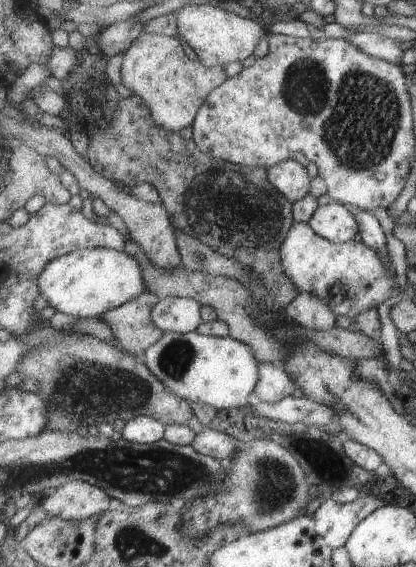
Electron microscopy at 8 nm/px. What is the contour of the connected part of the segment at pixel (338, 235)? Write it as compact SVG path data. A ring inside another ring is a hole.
M336 201L320 206L309 223L316 234L337 243L348 242L360 233L356 216L347 206Z

